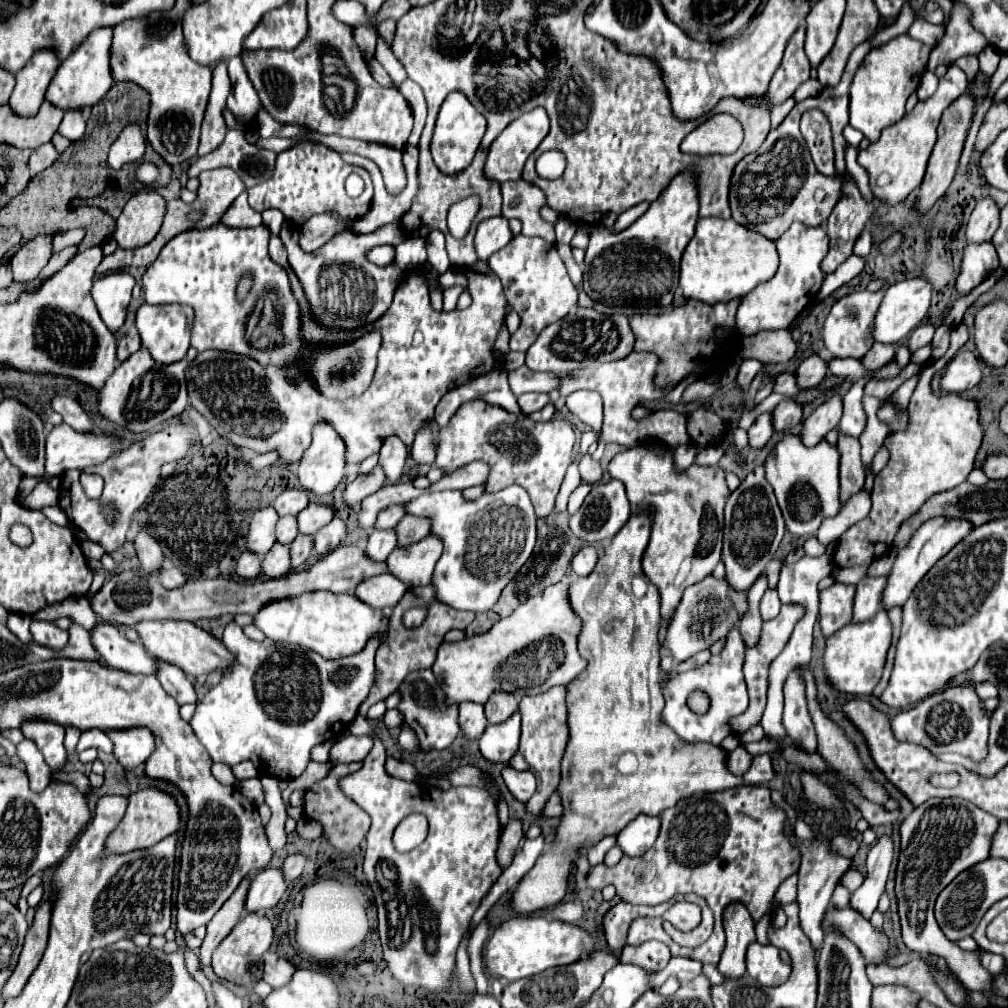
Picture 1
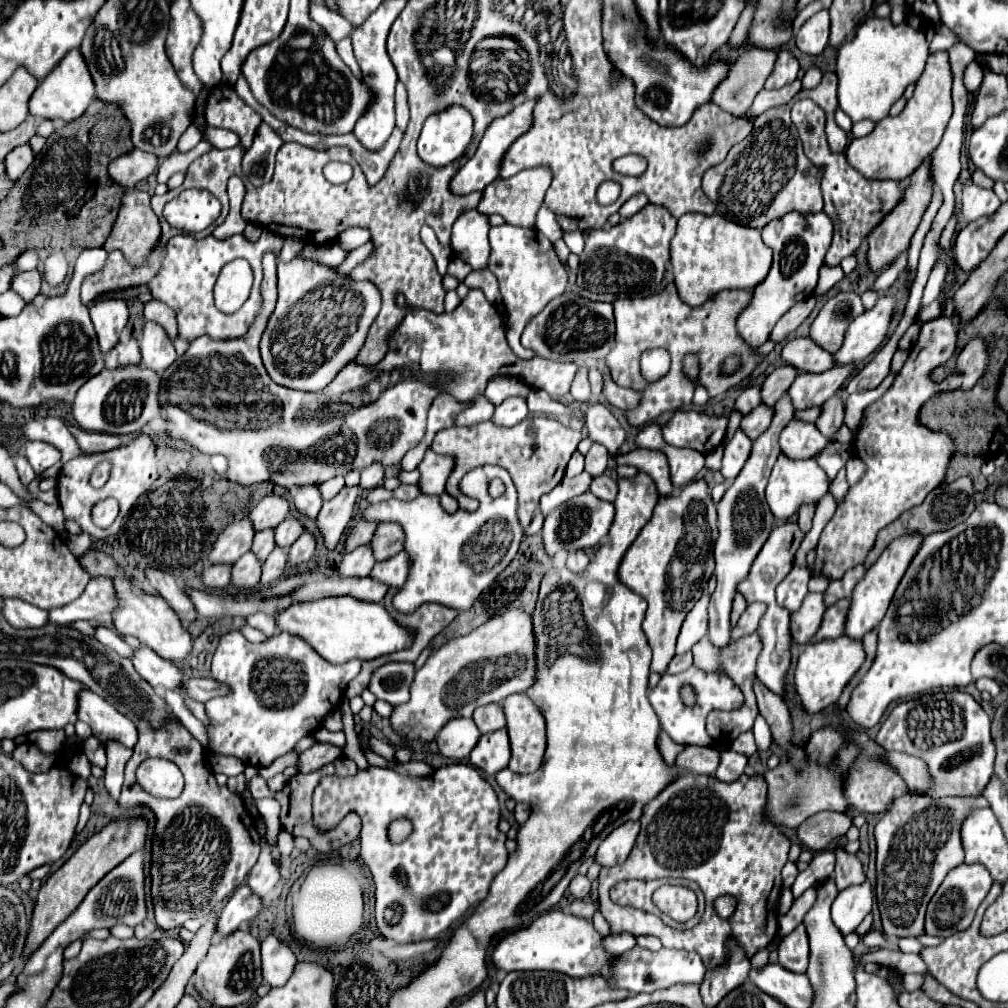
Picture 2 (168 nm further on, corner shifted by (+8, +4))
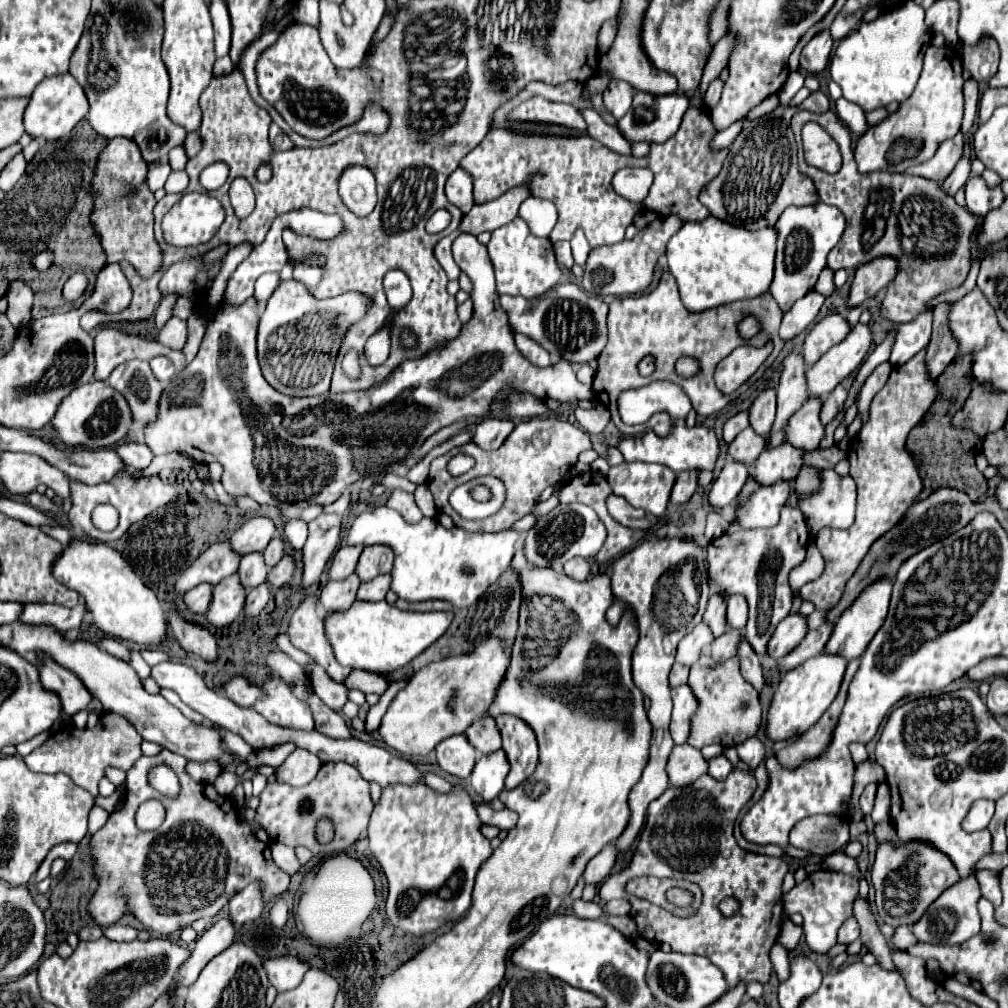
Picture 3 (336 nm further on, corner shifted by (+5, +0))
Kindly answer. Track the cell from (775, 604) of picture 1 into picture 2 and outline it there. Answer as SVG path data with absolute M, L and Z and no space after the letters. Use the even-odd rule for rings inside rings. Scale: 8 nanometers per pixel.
M749 604L747 610L741 614L739 622L731 628L731 640L739 640L747 634L753 634L757 630L763 612L765 612L765 604Z

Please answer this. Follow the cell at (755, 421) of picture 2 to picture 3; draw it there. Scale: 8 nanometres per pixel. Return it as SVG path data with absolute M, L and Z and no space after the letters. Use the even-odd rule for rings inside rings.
M748 426L746 430L742 430L734 442L730 444L728 448L728 454L734 458L734 460L740 460L740 462L746 462L746 464L754 464L756 458L760 456L760 452L764 450L764 436L752 432L752 428Z

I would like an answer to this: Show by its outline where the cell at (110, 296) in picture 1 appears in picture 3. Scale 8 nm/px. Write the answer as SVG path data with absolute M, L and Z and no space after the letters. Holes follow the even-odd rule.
M112 326L98 328L94 336L94 354L96 354L96 380L108 380L112 368L116 368L122 362L128 362L132 358L150 360L152 356L158 354L166 354L176 366L176 372L186 367L182 351L164 348L158 342L142 340Z

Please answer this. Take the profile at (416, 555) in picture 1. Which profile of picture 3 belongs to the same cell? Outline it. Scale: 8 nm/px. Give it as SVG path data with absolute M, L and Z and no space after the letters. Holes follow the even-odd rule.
M380 574L380 576L376 576L374 580L364 582L364 584L360 586L358 598L360 598L360 600L370 600L370 602L384 600L386 592L390 590L390 582L392 582L392 574Z

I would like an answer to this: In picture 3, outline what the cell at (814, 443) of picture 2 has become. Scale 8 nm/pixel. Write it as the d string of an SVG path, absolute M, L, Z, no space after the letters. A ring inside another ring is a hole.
M788 442L764 450L758 456L754 470L750 470L750 476L754 476L762 486L774 484L778 480L794 480L804 464L804 454L804 448L796 448Z

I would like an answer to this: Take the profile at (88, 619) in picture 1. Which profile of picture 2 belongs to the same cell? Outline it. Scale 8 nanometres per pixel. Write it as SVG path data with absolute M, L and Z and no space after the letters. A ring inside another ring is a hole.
M95 626L95 638L103 644L103 646L109 646L111 650L115 650L119 656L125 656L125 658L131 658L133 656L133 648L113 630L105 628L105 626Z

